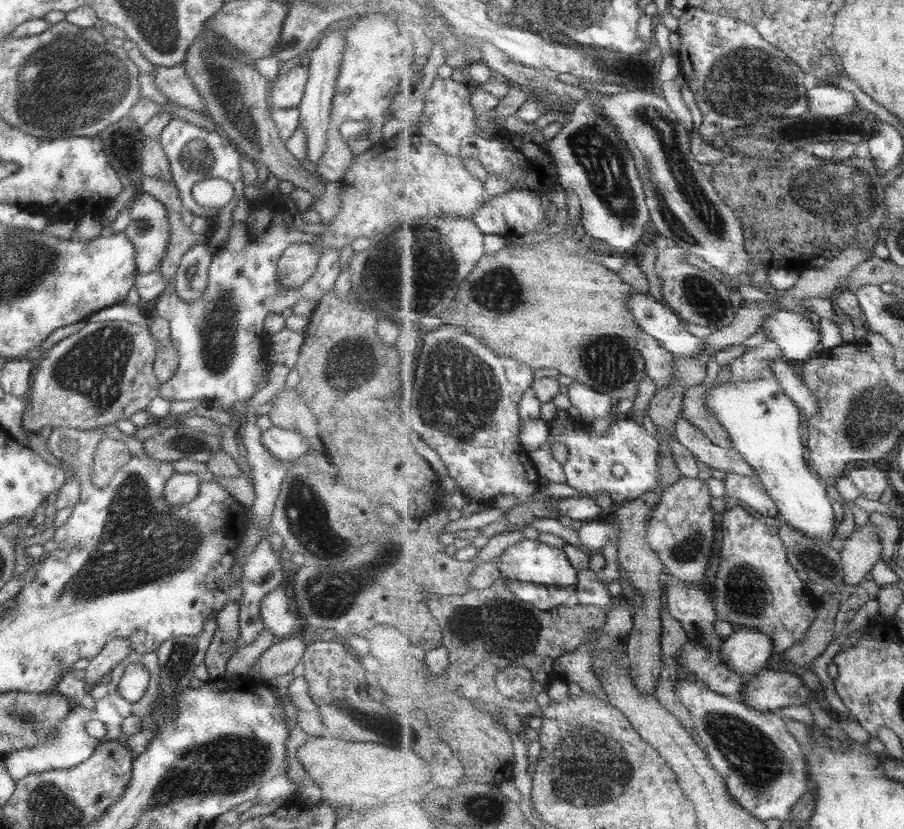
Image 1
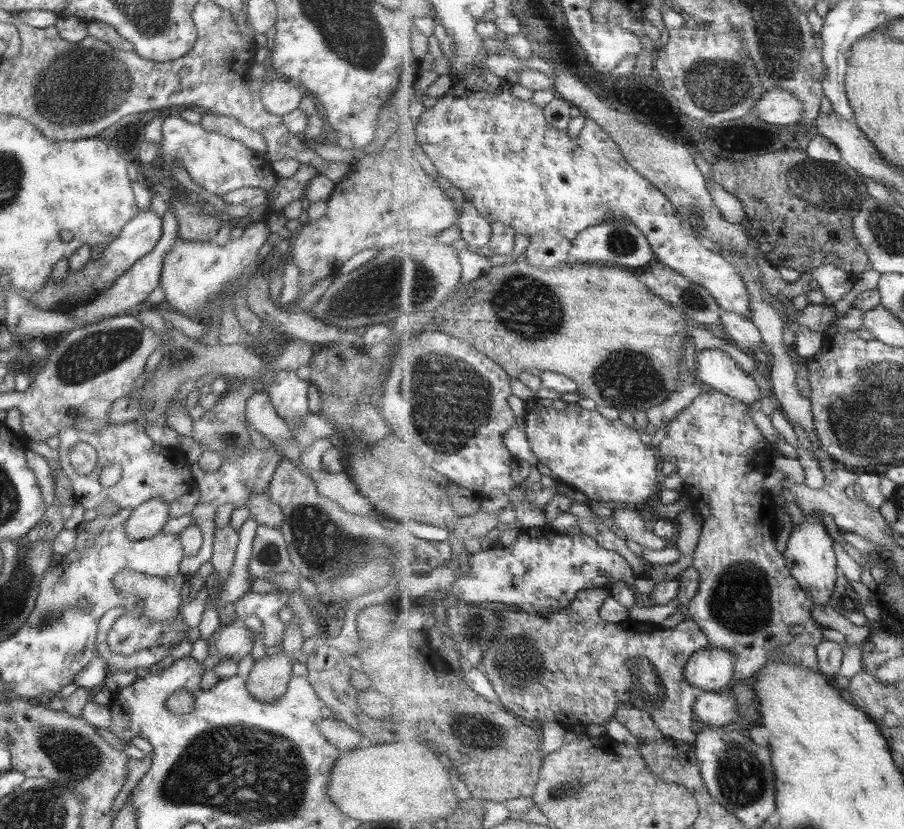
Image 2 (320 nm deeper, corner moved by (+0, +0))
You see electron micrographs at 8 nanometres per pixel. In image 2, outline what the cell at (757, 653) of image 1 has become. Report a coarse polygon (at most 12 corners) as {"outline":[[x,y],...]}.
{"outline":[[724,648],[695,651],[683,669],[693,686],[728,690],[736,656]]}

